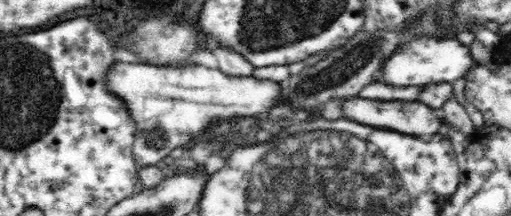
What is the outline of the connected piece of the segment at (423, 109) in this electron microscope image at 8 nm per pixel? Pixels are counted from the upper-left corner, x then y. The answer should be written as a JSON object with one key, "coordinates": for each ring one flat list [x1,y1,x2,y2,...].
{"coordinates":[[356,95,341,99,341,109,344,111,344,117,348,117,348,120,374,128,400,131,400,133,416,137,431,136,440,132,440,123,434,109,418,100,373,100]]}

